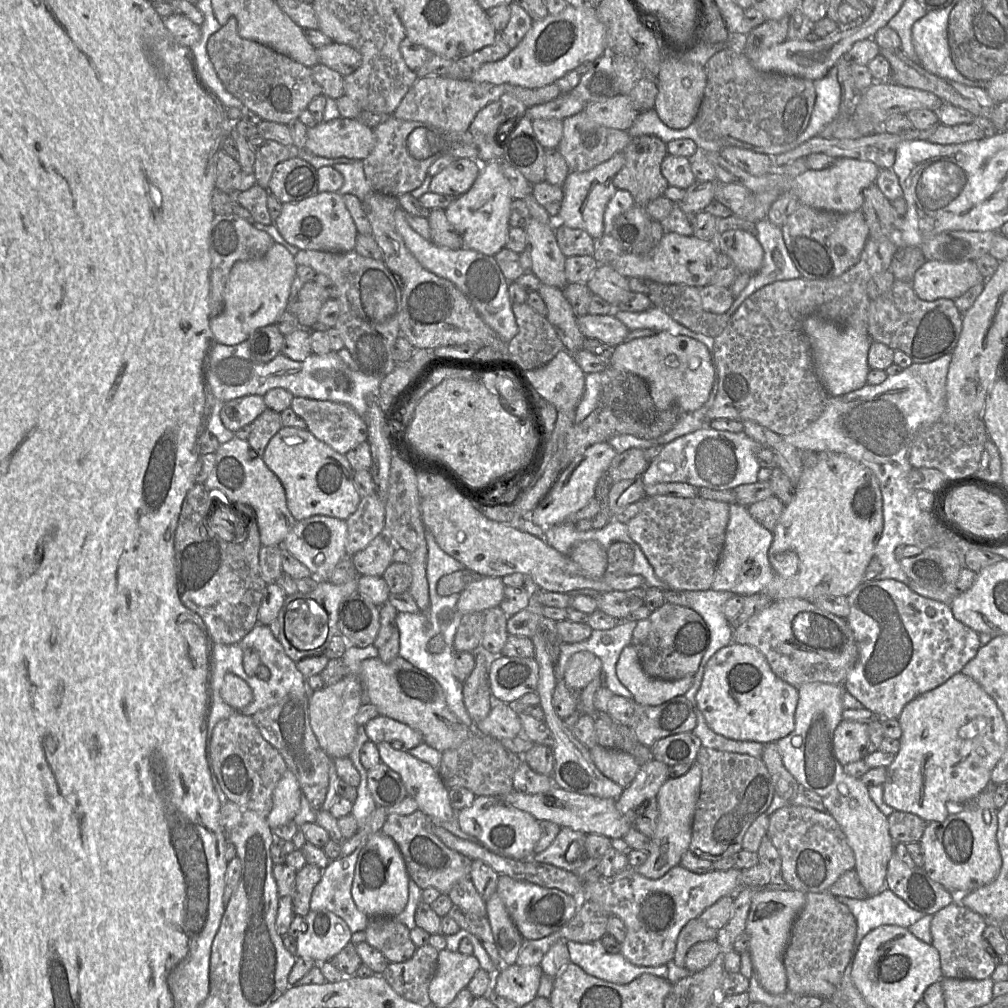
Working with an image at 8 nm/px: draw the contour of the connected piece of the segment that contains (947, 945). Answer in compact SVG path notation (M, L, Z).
M956 901L933 915L930 927L931 945L939 952L944 978L973 980L991 978L997 965L986 951L983 942L986 927L987 919L984 916Z

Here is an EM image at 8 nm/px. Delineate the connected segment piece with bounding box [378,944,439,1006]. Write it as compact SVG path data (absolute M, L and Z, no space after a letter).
M427 944L416 948L413 956L400 963L388 963L382 975L391 988L404 999L428 1006L429 985L433 980L439 951Z

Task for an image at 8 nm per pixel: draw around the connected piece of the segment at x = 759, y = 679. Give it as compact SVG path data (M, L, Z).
M732 643L708 661L696 702L708 727L736 741L777 742L795 728L798 691L779 679L757 649Z

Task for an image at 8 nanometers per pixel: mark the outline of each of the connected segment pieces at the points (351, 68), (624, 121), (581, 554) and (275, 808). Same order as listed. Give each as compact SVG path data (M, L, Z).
M331 43L316 49L318 63L338 72L350 75L362 64L361 54L346 44Z
M616 95L605 101L587 103L586 114L596 123L627 131L639 115L626 95Z
M587 540L577 544L568 557L590 578L598 579L605 573L607 554L596 541Z
M287 769L273 792L273 805L266 818L273 830L294 819L300 809L302 791L296 776Z

